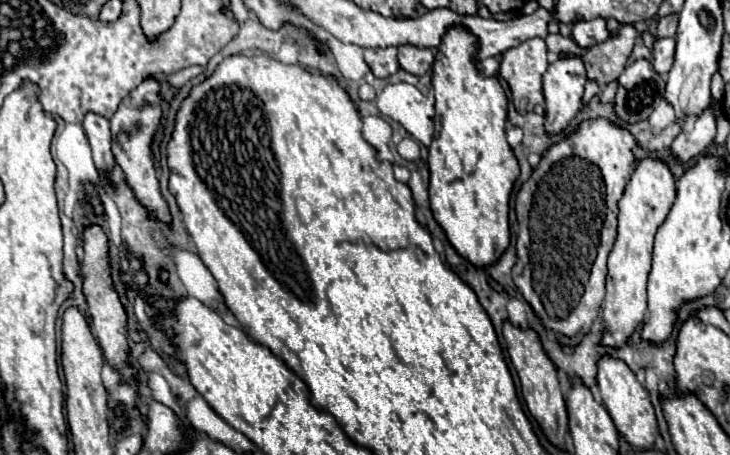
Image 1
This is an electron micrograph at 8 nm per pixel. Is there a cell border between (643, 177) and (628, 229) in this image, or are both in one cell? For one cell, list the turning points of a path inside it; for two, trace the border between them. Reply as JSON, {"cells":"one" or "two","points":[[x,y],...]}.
{"cells":"one","points":[[640,191]]}

